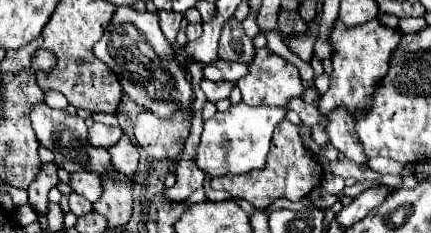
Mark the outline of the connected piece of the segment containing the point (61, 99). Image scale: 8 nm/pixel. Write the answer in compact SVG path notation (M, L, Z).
M46 91L46 103L52 107L52 109L66 109L68 101L62 93L56 93L56 91Z

